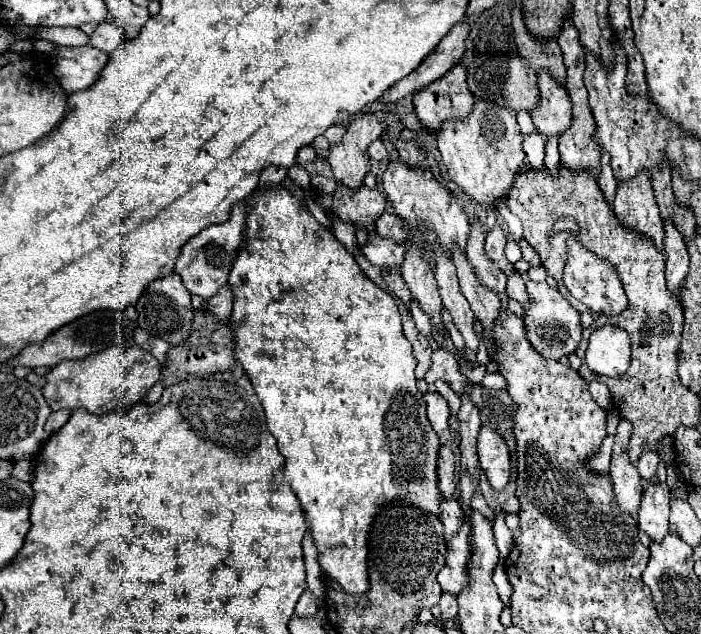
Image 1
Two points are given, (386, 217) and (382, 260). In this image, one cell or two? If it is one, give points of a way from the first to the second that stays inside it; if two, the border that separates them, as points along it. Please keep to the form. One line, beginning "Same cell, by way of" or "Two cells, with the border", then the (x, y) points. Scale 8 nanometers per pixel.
Two cells, with the border (373, 230), (376, 231), (376, 233), (379, 234), (379, 236), (389, 237), (393, 240), (407, 243)

